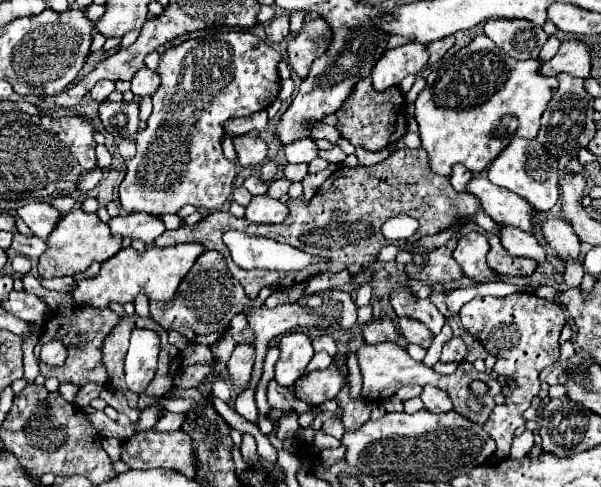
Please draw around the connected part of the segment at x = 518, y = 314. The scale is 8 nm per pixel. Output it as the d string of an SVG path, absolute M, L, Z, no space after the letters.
M512 294L506 298L474 298L472 302L462 306L460 320L464 328L484 344L488 354L496 356L494 372L514 380L514 384L518 386L504 398L500 406L494 408L492 416L484 424L484 430L498 444L496 458L504 460L510 454L514 430L526 424L522 414L530 408L532 398L538 396L541 390L541 382L538 380L540 370L548 364L554 364L560 356L560 330L566 324L566 318L558 302L542 300L536 294Z

